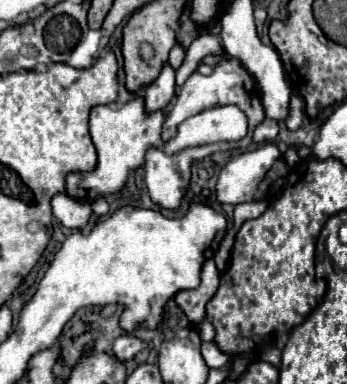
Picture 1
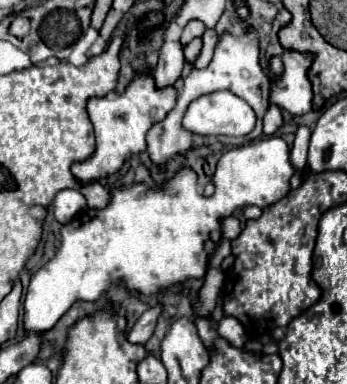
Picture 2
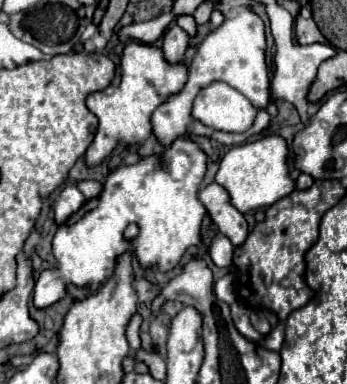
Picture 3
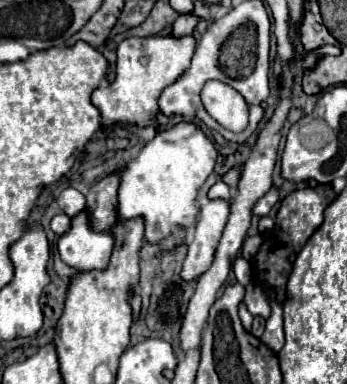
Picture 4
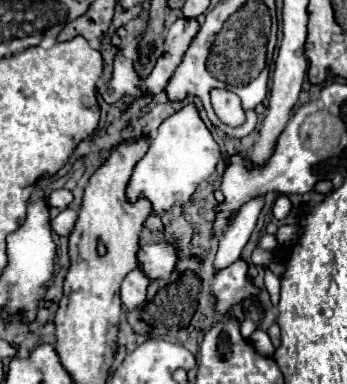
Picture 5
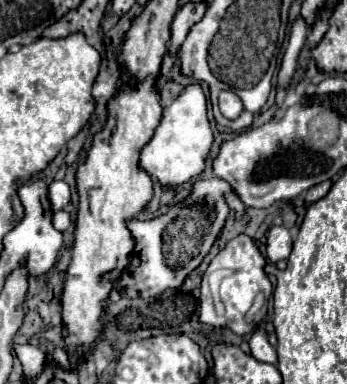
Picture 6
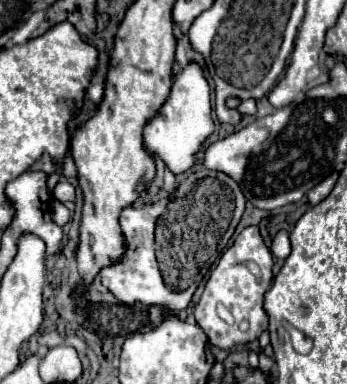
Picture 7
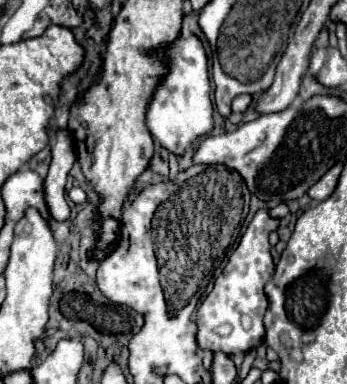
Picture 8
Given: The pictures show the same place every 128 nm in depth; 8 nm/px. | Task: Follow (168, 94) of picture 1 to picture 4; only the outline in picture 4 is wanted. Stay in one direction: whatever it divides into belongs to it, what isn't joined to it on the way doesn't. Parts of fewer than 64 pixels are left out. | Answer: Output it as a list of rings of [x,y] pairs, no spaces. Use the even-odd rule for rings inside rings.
[[[182,14],[182,16],[178,16],[178,18],[176,18],[176,22],[174,22],[174,26],[172,26],[170,36],[172,36],[172,38],[188,36],[188,34],[192,34],[192,30],[194,30],[194,26],[196,26],[196,24],[198,24],[198,18],[196,18],[194,14]]]

